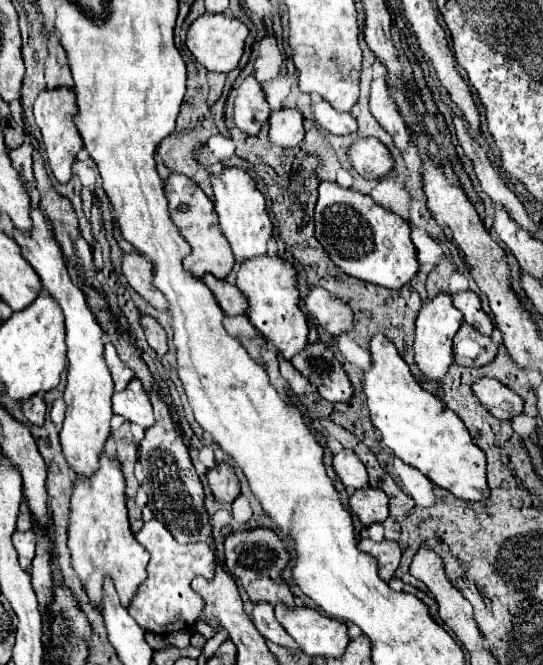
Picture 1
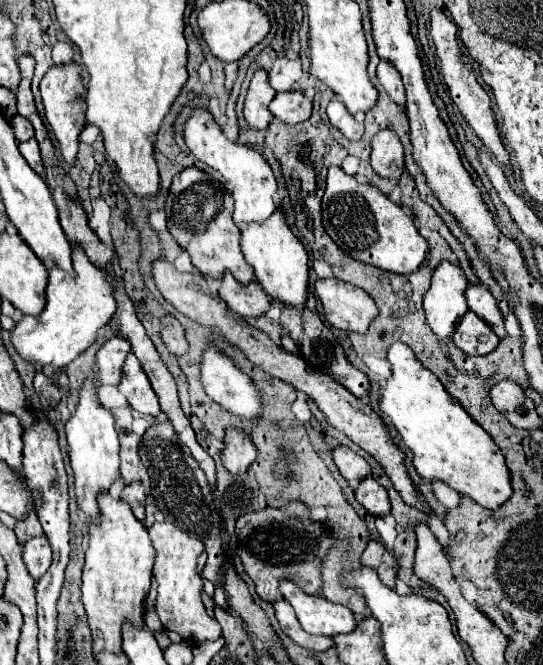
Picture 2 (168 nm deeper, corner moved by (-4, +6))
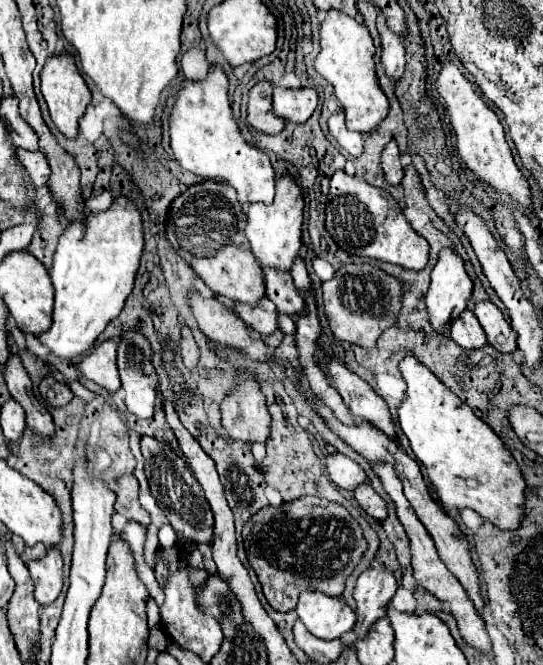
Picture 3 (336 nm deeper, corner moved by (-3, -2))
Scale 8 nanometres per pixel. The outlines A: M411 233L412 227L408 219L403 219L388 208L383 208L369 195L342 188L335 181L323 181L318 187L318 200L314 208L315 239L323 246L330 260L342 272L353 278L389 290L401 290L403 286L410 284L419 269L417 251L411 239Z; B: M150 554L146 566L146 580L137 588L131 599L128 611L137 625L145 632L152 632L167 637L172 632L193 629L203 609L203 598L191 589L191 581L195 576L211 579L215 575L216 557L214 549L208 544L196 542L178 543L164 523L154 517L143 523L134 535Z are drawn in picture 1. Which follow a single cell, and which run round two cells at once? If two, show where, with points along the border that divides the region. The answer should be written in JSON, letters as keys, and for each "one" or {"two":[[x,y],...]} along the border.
{"A":"one","B":"one"}

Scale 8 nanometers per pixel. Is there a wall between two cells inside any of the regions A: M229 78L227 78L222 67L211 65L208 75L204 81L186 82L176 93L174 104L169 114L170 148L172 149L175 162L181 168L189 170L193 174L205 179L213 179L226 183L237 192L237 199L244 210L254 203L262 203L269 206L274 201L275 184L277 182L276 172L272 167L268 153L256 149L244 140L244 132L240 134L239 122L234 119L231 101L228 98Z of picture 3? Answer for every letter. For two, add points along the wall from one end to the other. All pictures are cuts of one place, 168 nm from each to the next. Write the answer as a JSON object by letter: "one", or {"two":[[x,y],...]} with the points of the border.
{"A":"one"}

